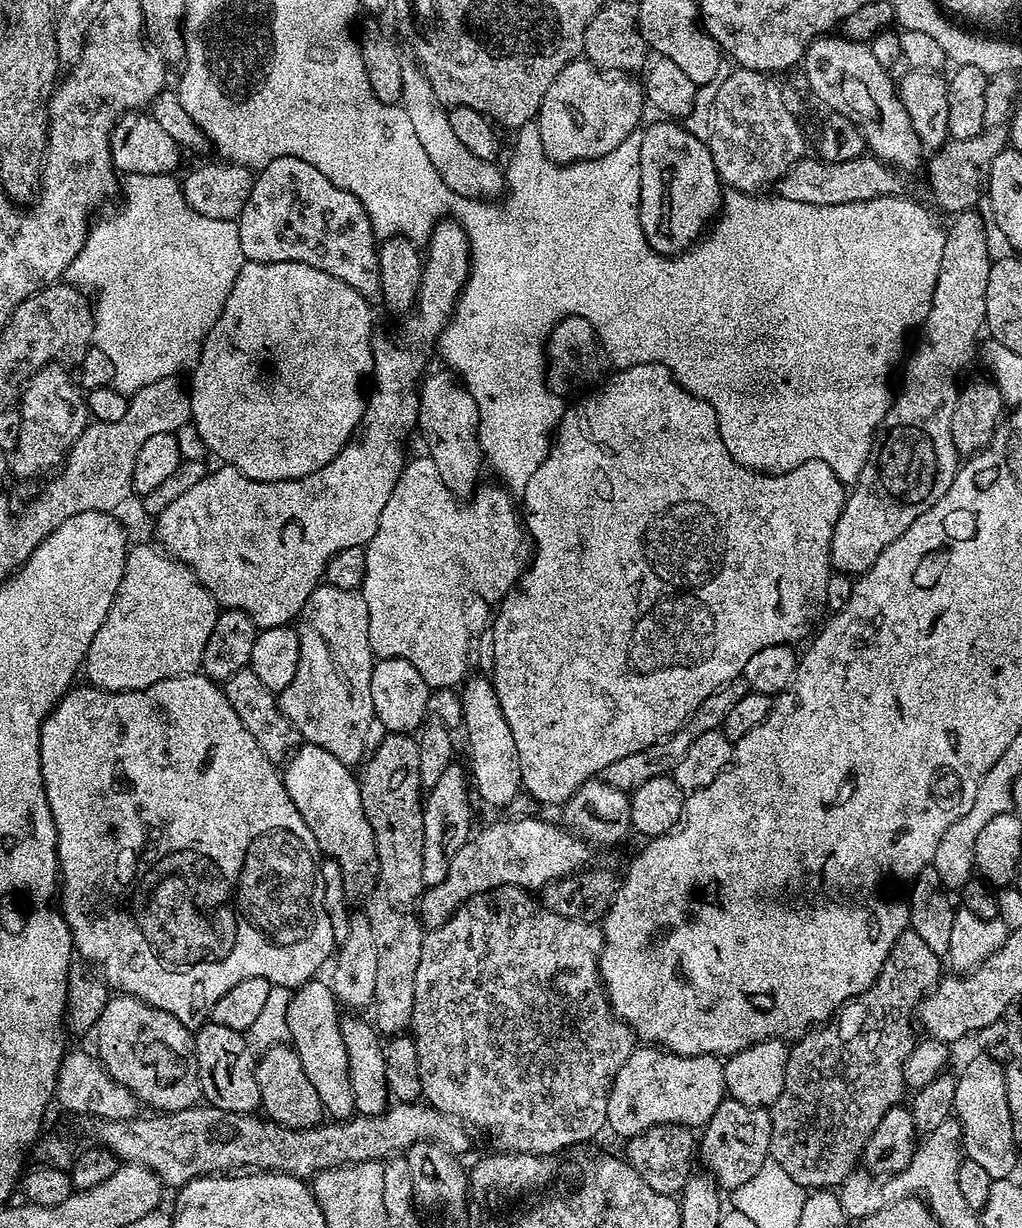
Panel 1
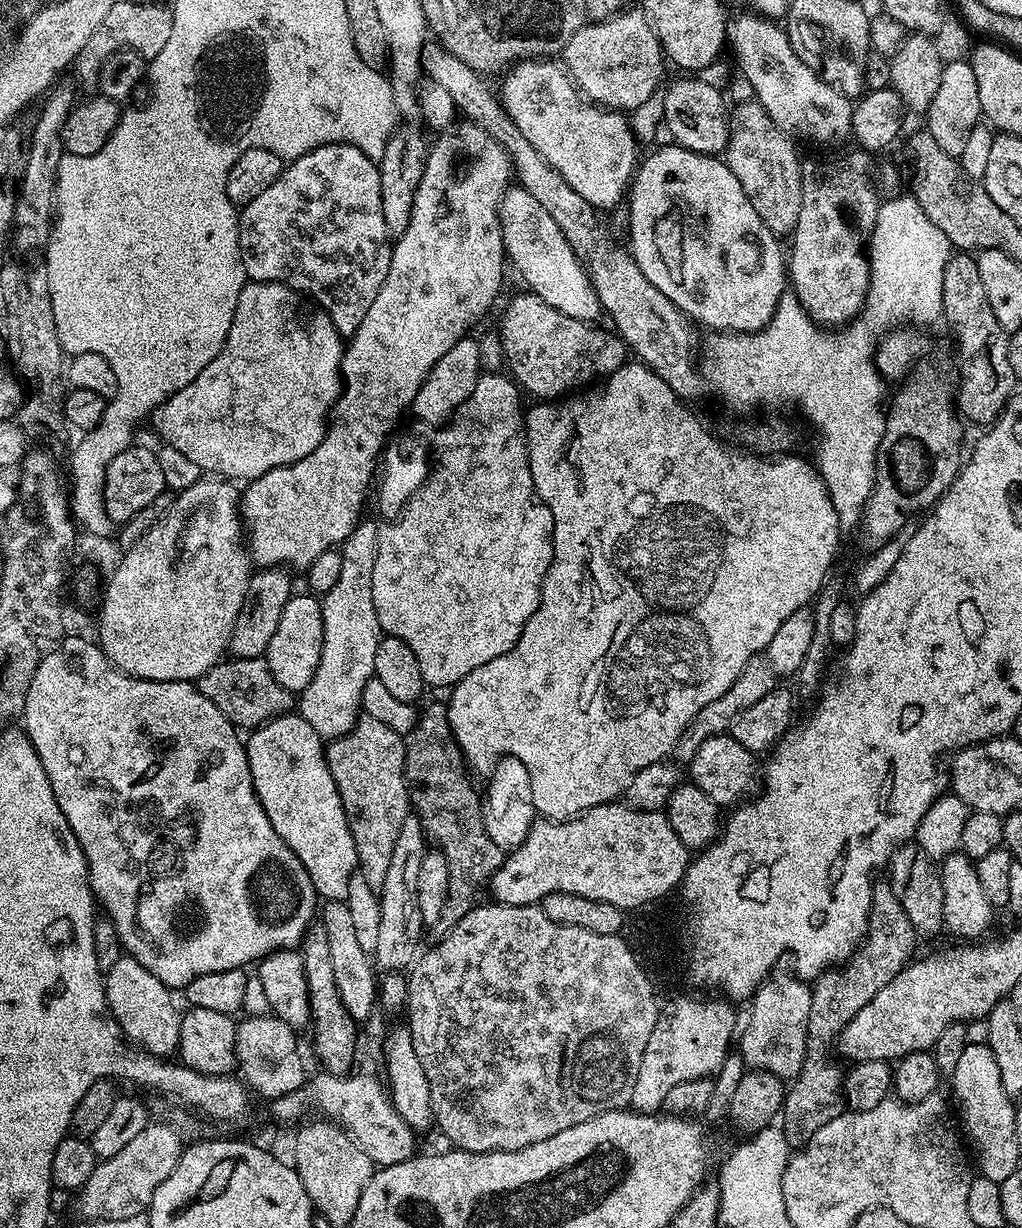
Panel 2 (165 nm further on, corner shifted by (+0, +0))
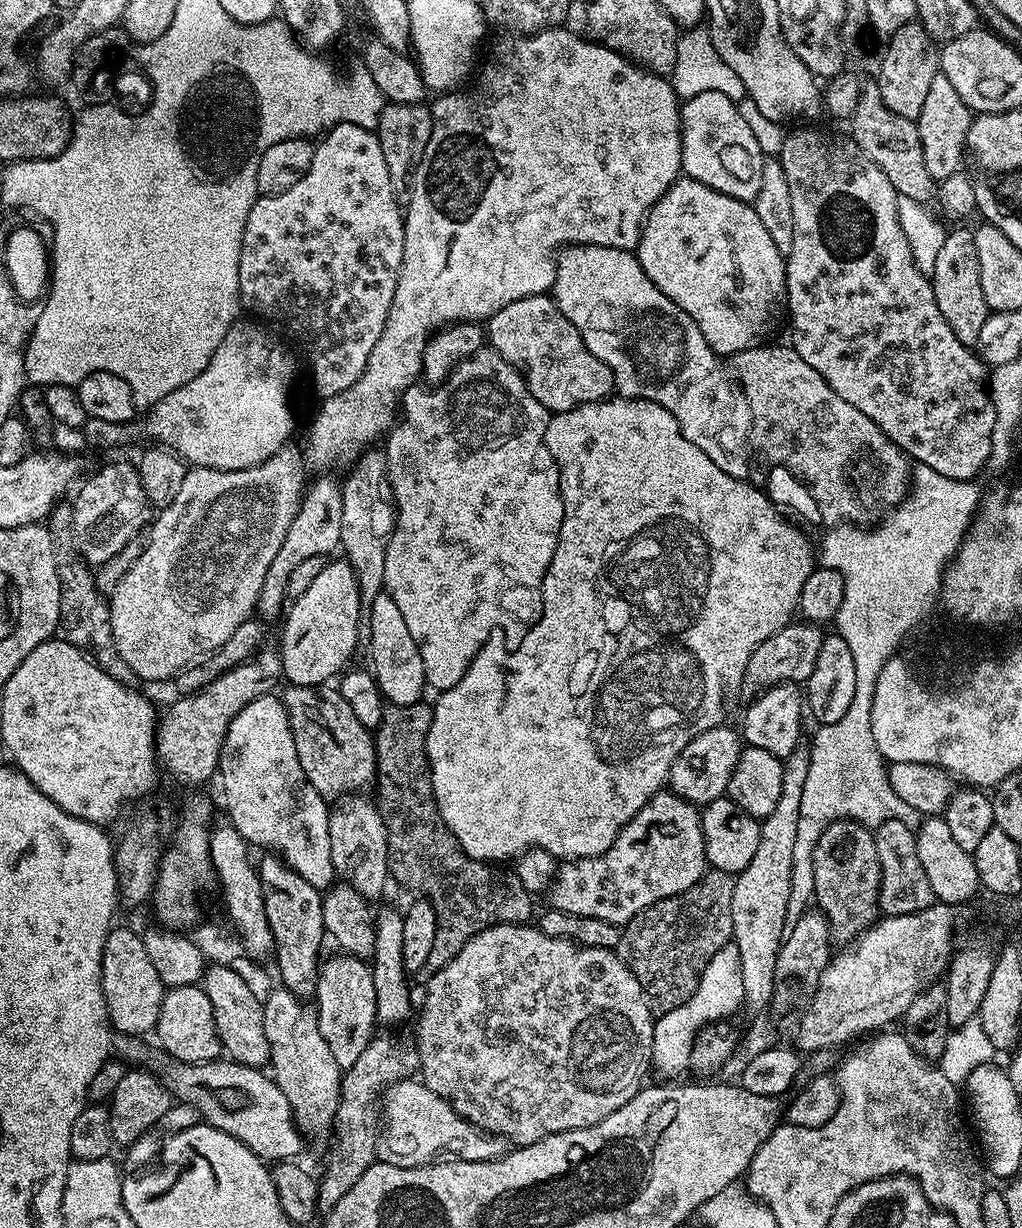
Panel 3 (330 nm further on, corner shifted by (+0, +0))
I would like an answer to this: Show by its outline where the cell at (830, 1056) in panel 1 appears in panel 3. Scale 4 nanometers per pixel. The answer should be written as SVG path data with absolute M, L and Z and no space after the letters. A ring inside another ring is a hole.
M833 820L826 824L812 851L812 886L816 892L819 911L824 913L837 945L848 946L860 933L871 928L881 915L880 911L880 859L878 846L871 828L865 828L858 820Z

